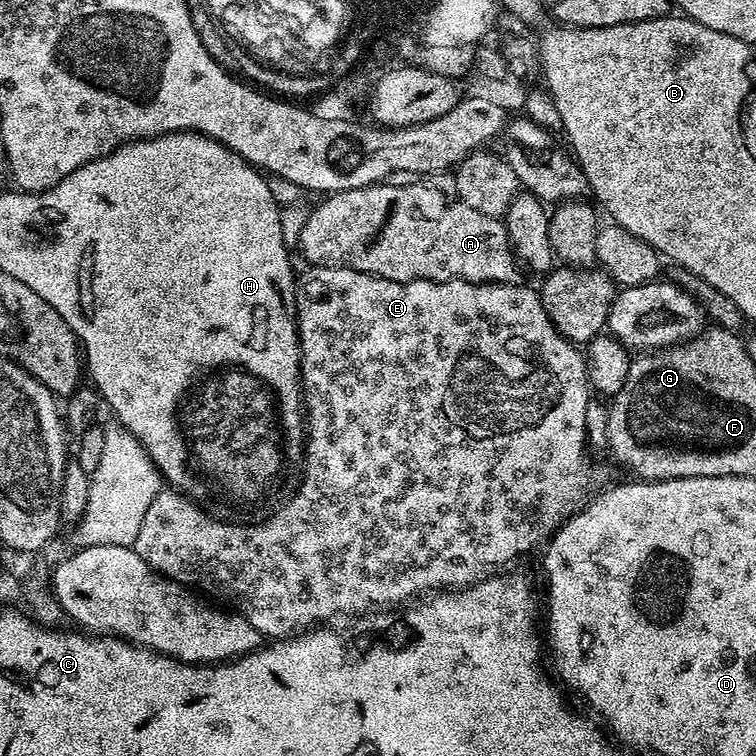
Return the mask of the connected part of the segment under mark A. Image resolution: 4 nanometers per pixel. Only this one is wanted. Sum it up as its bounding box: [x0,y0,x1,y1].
[298,182,518,284]

